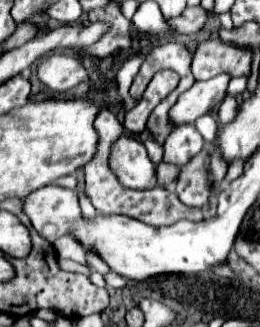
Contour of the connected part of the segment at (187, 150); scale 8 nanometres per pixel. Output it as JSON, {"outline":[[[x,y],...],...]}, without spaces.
{"outline":[[[180,124],[168,134],[164,142],[164,160],[176,166],[184,166],[202,150],[202,146],[204,138],[194,124]]]}

